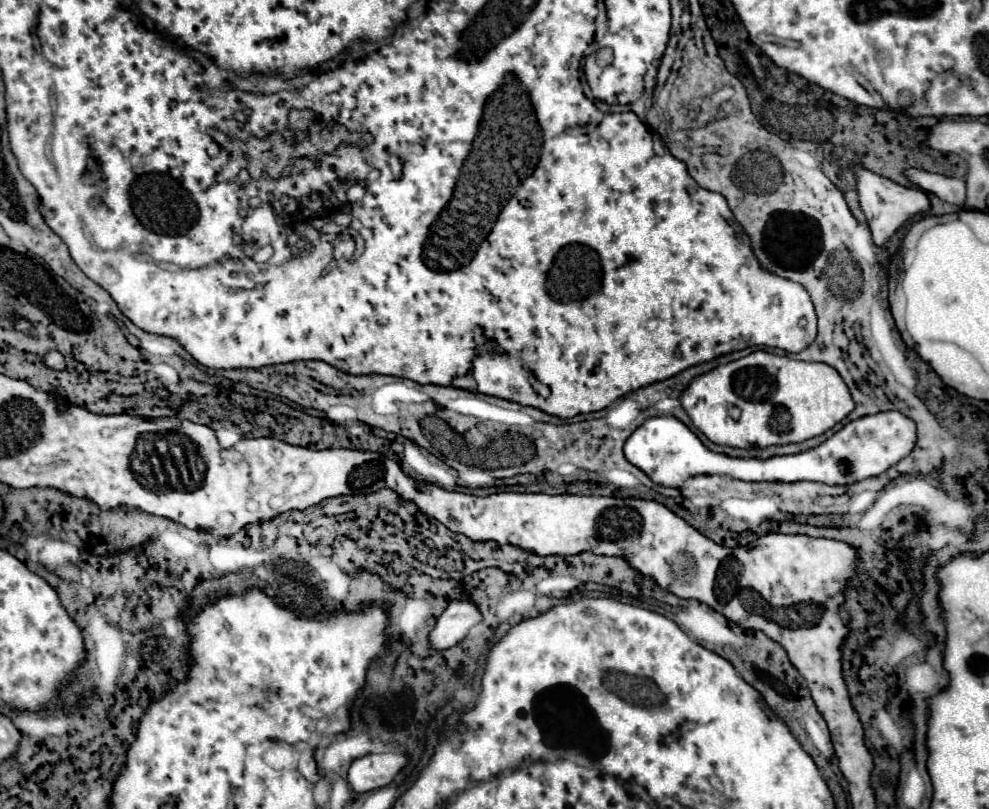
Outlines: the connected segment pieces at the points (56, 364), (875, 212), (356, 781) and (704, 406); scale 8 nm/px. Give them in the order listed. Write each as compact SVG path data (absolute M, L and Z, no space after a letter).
M47 351L47 355L43 355L41 361L53 371L65 371L65 357L59 351Z
M855 167L857 171L857 193L859 193L859 205L867 217L869 229L873 233L875 245L885 245L897 229L901 229L911 217L919 213L927 213L931 209L927 195L917 187L903 187L891 179L885 179L881 175L875 175L863 167Z
M391 751L381 755L365 755L355 759L349 767L349 783L357 793L369 793L389 785L395 775L405 769L409 755L403 751Z
M753 351L743 359L719 365L709 373L697 375L681 393L679 401L691 417L693 425L701 433L705 433L709 441L739 449L801 443L805 439L829 431L835 423L845 419L855 407L847 385L831 365L795 361L785 355L773 355L765 351Z

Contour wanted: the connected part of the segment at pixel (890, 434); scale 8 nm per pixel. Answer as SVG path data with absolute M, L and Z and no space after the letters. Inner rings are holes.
M885 411L879 415L865 415L857 421L847 423L841 431L829 437L825 443L801 451L795 455L775 455L769 459L741 459L707 449L699 437L673 415L661 415L647 419L625 443L625 457L639 467L653 483L663 487L683 485L687 479L697 475L731 475L741 481L819 481L827 485L849 485L867 477L881 475L899 459L911 453L915 447L915 423L899 411ZM893 413L893 415L887 415Z

